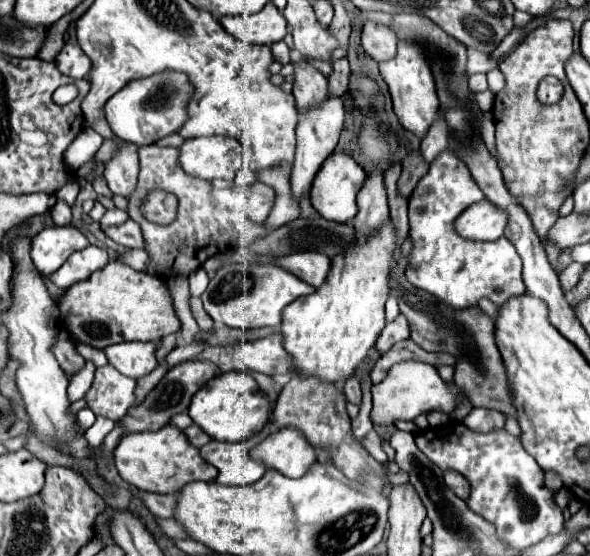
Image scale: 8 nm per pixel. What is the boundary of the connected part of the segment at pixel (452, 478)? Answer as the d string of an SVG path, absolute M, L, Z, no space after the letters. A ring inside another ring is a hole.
M447 471L445 473L445 483L447 483L447 487L457 495L457 497L461 497L461 499L469 499L469 483L467 483L467 479L463 479L459 473L455 473L455 471Z

